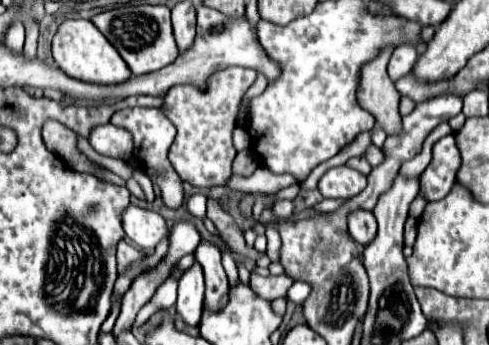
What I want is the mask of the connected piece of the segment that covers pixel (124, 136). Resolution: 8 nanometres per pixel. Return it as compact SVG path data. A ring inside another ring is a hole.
M112 123L100 125L96 129L92 129L90 133L90 145L100 153L100 155L108 155L108 157L118 157L128 161L132 157L134 145L132 145L132 137L128 129L116 127Z

